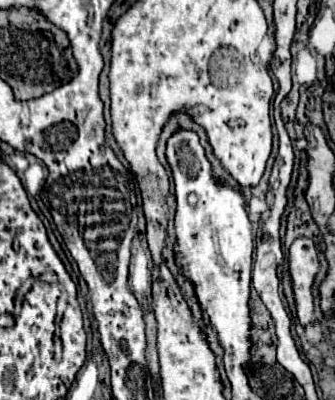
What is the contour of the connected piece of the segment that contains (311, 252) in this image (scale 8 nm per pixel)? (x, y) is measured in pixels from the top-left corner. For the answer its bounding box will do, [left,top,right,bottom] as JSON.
[289,239,319,327]

